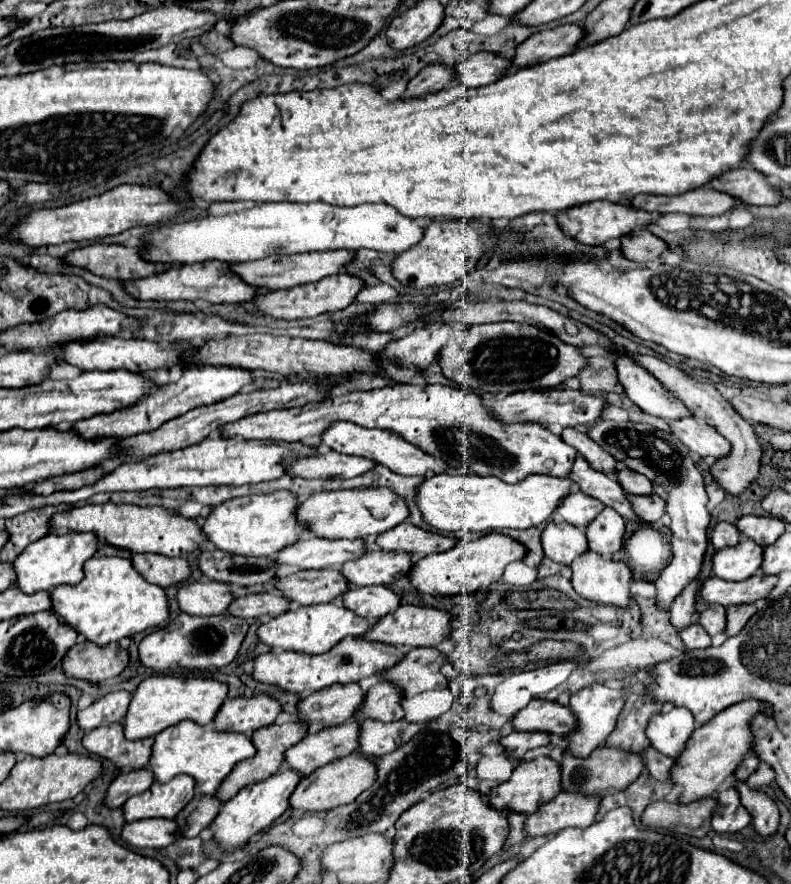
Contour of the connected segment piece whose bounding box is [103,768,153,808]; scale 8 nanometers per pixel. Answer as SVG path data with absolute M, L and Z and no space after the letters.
M149 768L143 770L129 770L129 772L121 772L107 788L107 796L103 800L103 804L107 808L121 808L127 798L145 792L149 786L153 784L153 776L149 772Z

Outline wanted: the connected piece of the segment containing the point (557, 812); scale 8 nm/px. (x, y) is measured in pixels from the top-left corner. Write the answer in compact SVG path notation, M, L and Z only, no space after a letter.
M559 792L551 802L543 804L525 820L529 836L549 836L563 828L587 828L595 822L601 796L581 796Z

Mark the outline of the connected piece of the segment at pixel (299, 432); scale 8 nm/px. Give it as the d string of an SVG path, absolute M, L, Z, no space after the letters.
M395 384L387 386L381 390L371 390L371 392L349 392L345 396L329 396L323 402L307 404L303 408L289 408L289 410L271 410L263 414L251 414L247 418L241 418L237 422L229 422L221 426L221 436L223 438L245 438L245 440L285 440L285 442L299 442L303 438L319 436L331 422L335 420L349 420L365 428L381 428L399 434L413 446L421 448L423 452L441 458L449 468L455 472L471 472L477 476L497 476L509 484L515 484L529 474L547 474L555 478L563 478L571 472L573 460L575 460L575 448L565 444L561 436L553 434L551 430L539 426L539 424L503 424L499 422L493 412L485 406L483 398L477 396L475 392L461 390L461 388L449 388L441 384L427 384L427 386L417 386L417 384Z

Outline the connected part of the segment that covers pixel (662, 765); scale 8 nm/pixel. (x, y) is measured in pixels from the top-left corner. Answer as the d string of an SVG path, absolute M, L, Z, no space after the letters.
M645 748L645 752L641 754L645 758L645 766L649 770L649 774L661 782L665 782L669 778L669 770L675 764L675 760L671 760L669 756L663 756L661 752L655 752L655 748Z

